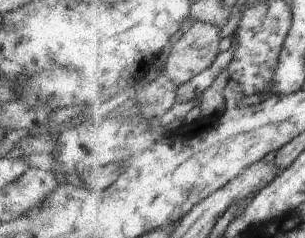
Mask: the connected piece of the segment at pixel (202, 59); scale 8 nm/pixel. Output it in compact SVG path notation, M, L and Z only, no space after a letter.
M195 22L175 43L166 59L165 74L178 87L213 65L218 57L220 28Z

